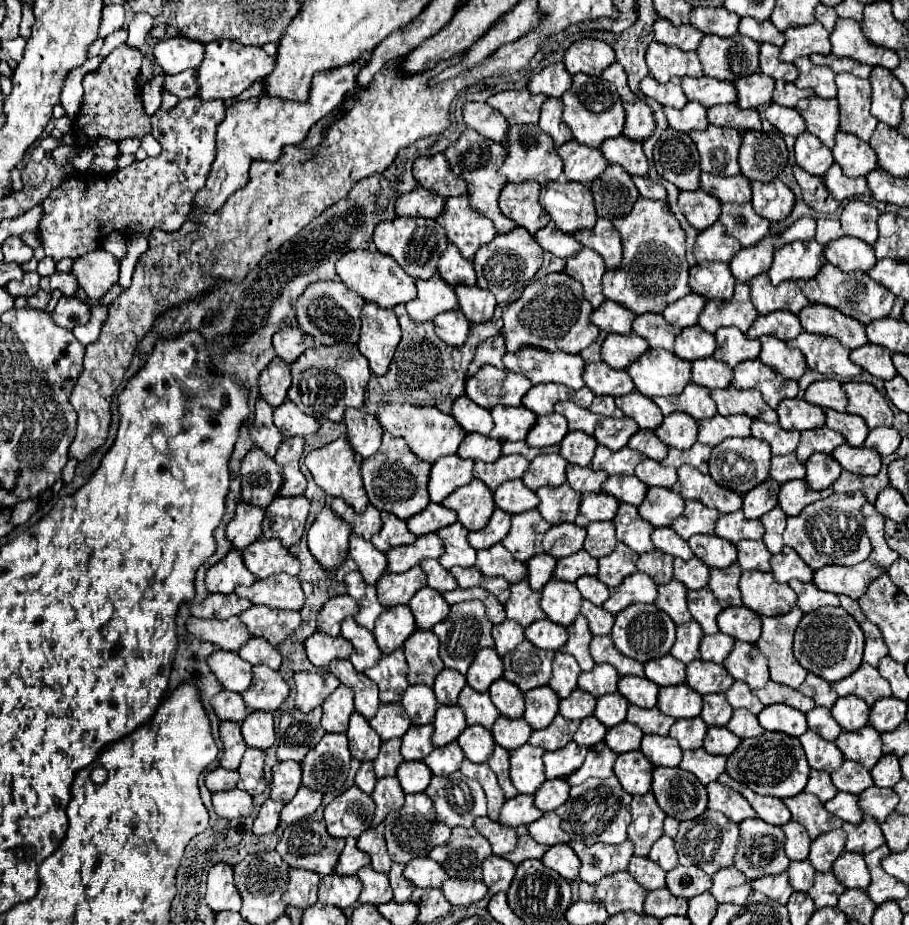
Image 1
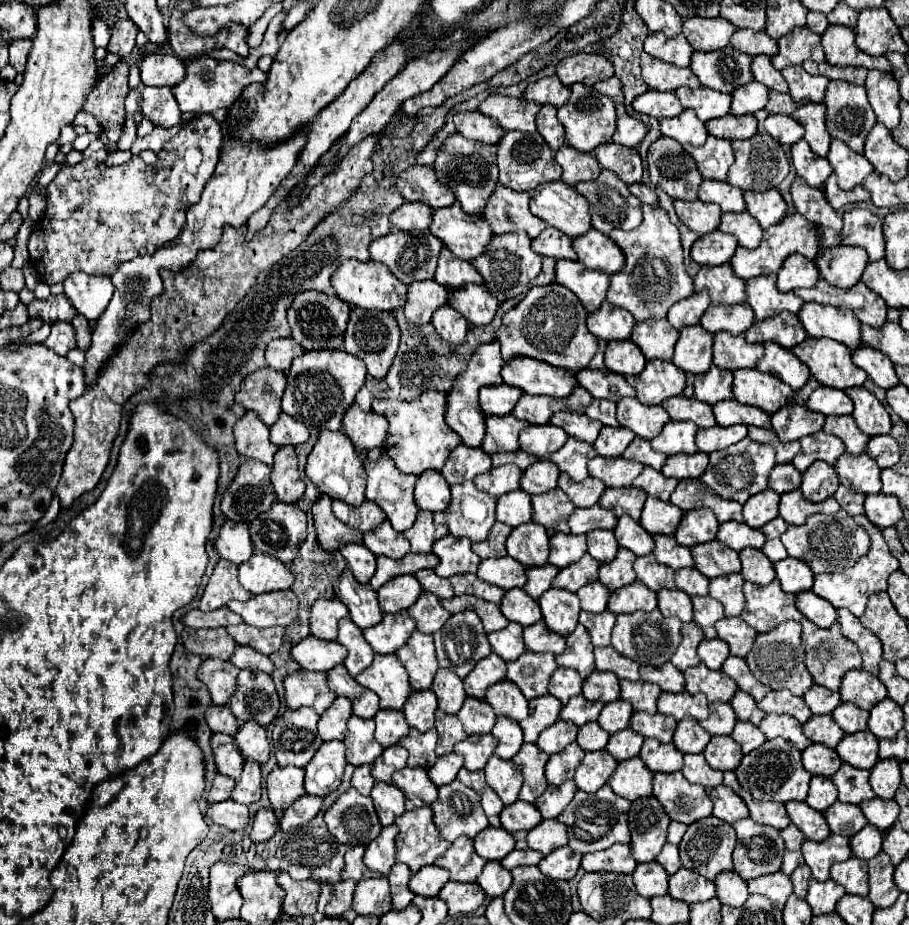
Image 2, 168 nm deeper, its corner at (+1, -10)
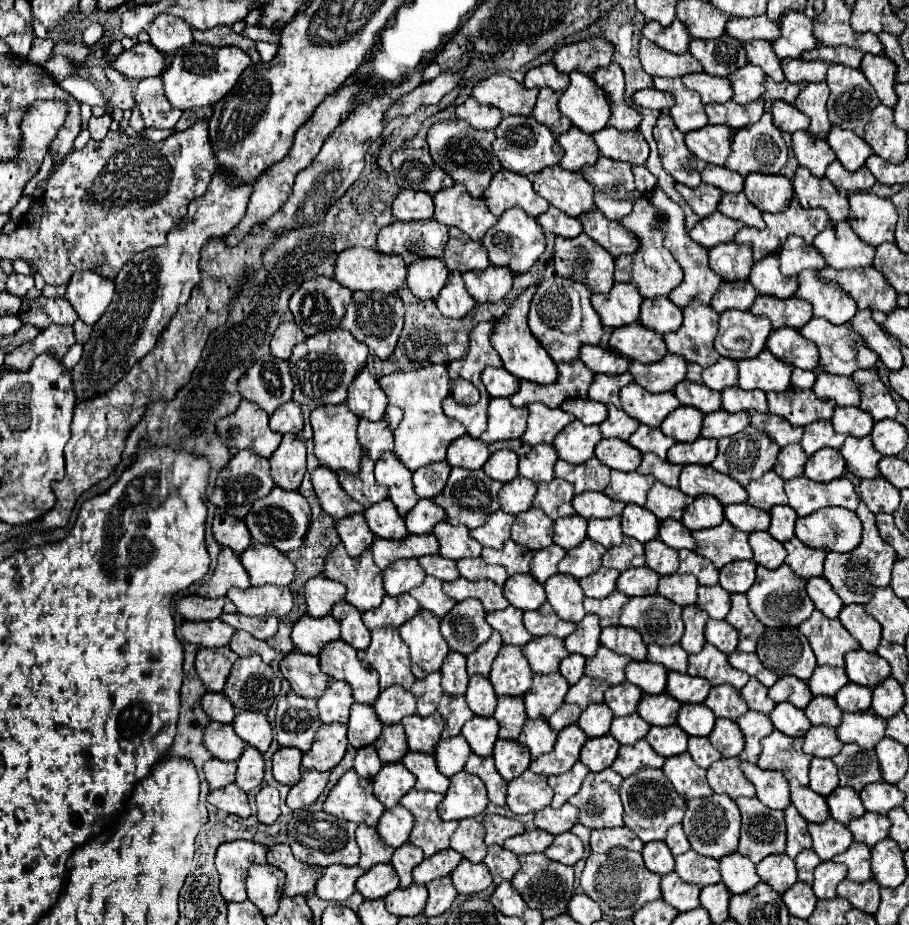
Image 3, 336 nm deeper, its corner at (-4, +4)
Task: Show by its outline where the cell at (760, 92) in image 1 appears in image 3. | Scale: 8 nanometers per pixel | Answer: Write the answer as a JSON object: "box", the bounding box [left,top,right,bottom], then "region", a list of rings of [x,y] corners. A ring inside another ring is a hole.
{"box":[727,64,765,104],"region":[[[745,64],[743,68],[737,68],[735,72],[731,72],[727,78],[733,86],[733,100],[737,104],[749,104],[761,98],[761,94],[765,92],[765,86],[763,86],[765,72],[759,66]]]}

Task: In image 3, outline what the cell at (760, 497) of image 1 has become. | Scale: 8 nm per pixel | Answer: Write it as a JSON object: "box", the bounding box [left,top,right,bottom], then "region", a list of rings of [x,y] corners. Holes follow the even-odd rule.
{"box":[747,470,787,512],"region":[[[769,470],[759,480],[753,480],[747,484],[747,492],[749,492],[747,502],[753,504],[755,508],[769,512],[777,504],[787,504],[783,486],[785,486],[785,480],[781,480],[781,476],[777,476],[777,472]]]}

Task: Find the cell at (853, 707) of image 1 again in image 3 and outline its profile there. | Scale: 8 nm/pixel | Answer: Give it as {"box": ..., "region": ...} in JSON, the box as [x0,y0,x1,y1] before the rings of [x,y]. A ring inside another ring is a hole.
{"box":[835,682,871,712],"region":[[[849,682],[835,694],[835,700],[843,712],[867,712],[871,708],[871,690]]]}

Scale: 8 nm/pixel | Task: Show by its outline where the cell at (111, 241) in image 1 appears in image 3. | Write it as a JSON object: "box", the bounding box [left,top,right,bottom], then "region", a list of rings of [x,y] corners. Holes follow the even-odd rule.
{"box":[71,168,253,404],"region":[[[217,168],[207,192],[189,204],[187,216],[169,232],[165,246],[137,254],[117,274],[113,302],[93,326],[89,342],[83,344],[83,356],[71,370],[77,404],[109,392],[133,364],[155,348],[157,338],[167,328],[177,308],[189,300],[191,290],[199,284],[201,276],[197,264],[203,244],[211,238],[223,238],[243,218],[253,184],[233,188],[225,176],[227,174]]]}

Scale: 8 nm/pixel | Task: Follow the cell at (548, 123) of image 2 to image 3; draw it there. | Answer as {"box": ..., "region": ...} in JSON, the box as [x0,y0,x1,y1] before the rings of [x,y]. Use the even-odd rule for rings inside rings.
{"box":[533,88,571,136],"region":[[[541,88],[539,96],[537,96],[537,104],[533,108],[533,118],[541,124],[545,124],[555,136],[559,136],[561,132],[571,128],[571,120],[567,120],[559,108],[557,108],[557,100],[559,96],[549,90],[549,88]]]}

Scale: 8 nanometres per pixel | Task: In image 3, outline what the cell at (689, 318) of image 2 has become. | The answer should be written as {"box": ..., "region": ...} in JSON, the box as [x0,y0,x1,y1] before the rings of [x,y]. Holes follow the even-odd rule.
{"box":[649,188,721,308],"region":[[[655,188],[651,194],[649,194],[649,202],[653,208],[657,208],[659,214],[663,214],[659,218],[659,228],[665,232],[665,248],[673,254],[673,258],[679,262],[679,266],[683,268],[685,276],[683,276],[683,282],[669,294],[669,298],[679,306],[679,308],[685,308],[691,300],[701,300],[703,304],[709,304],[713,294],[717,292],[719,284],[721,284],[721,276],[717,276],[717,272],[713,272],[709,268],[709,256],[707,256],[707,248],[703,248],[701,244],[693,242],[685,230],[685,214],[681,210],[679,204],[675,204],[661,188]]]}

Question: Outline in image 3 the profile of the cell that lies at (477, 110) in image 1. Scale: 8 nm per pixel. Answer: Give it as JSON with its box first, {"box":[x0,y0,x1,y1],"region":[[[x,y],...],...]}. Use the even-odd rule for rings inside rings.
{"box":[457,96,503,130],"region":[[[469,96],[461,106],[457,106],[457,118],[467,120],[477,130],[489,130],[489,128],[497,128],[503,114],[501,110],[493,106],[483,106],[473,96]]]}

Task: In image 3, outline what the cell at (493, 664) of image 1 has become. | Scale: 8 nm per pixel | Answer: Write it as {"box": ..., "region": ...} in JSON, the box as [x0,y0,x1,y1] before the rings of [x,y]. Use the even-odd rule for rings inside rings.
{"box":[467,630,503,678],"region":[[[493,630],[491,638],[485,644],[481,644],[481,648],[477,648],[477,652],[471,652],[467,656],[467,672],[469,672],[469,676],[481,674],[481,676],[487,678],[489,672],[491,672],[491,664],[493,664],[495,656],[499,654],[501,646],[503,646],[501,636],[499,636],[497,630]]]}

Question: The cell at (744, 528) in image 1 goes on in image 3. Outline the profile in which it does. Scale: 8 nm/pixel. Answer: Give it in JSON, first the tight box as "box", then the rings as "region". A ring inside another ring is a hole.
{"box":[725,504,771,532],"region":[[[731,504],[725,506],[725,518],[743,532],[755,532],[755,530],[767,530],[771,516],[765,510],[757,510],[751,504]]]}

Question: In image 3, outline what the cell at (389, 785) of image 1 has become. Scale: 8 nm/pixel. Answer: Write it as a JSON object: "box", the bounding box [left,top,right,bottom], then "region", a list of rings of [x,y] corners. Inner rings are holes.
{"box":[373,762,415,808],"region":[[[389,762],[383,764],[379,774],[373,778],[373,790],[377,800],[385,808],[393,808],[399,804],[399,800],[413,790],[415,776],[401,764],[401,762]]]}

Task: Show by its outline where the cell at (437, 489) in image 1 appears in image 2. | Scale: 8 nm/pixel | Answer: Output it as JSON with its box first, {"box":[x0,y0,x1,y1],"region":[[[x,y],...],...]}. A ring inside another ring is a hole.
{"box":[414,470,452,512],"region":[[[428,470],[418,476],[414,500],[420,506],[420,510],[440,512],[448,508],[448,502],[452,500],[450,484],[444,482],[444,476],[438,470]]]}

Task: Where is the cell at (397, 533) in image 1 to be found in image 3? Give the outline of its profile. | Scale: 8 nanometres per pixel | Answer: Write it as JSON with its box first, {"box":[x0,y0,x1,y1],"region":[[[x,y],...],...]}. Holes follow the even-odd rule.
{"box":[365,500,409,540],"region":[[[381,500],[381,502],[373,504],[371,508],[367,508],[365,518],[367,518],[367,524],[373,530],[373,534],[379,538],[401,540],[409,534],[403,518],[399,516],[397,508],[393,508],[391,500]]]}

